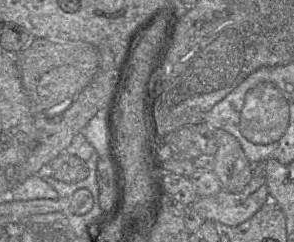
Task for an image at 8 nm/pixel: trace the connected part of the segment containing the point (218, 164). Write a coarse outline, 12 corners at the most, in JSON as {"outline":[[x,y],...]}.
{"outline":[[214,130],[213,172],[222,190],[239,193],[252,179],[239,141]]}

